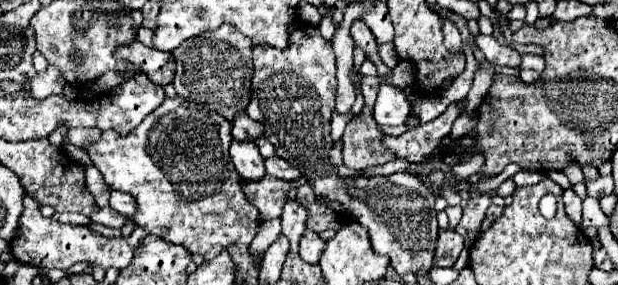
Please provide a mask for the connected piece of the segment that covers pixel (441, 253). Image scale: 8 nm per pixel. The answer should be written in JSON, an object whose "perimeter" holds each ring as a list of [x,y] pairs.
{"perimeter":[[[440,231],[438,243],[436,243],[436,253],[434,253],[434,263],[438,267],[452,267],[464,249],[464,237],[456,231]]]}

